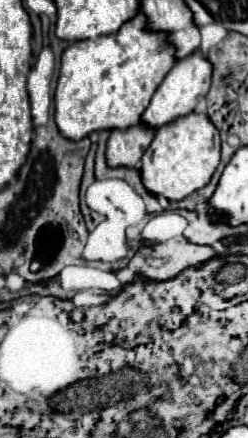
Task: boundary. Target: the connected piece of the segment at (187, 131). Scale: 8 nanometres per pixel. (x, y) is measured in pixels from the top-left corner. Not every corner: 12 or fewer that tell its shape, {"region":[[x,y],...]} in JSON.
{"region":[[206,113],[166,123],[142,155],[142,181],[180,201],[220,163]]}

